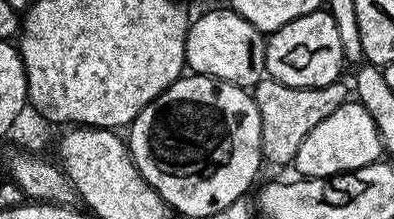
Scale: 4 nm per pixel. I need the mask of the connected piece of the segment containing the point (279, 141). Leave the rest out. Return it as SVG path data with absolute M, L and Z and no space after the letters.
M267 76L252 87L254 103L260 112L262 157L269 165L271 162L274 166L289 167L293 163L296 152L300 152L300 144L304 144L304 136L347 102L348 86L344 82L339 80L327 86L289 86Z

